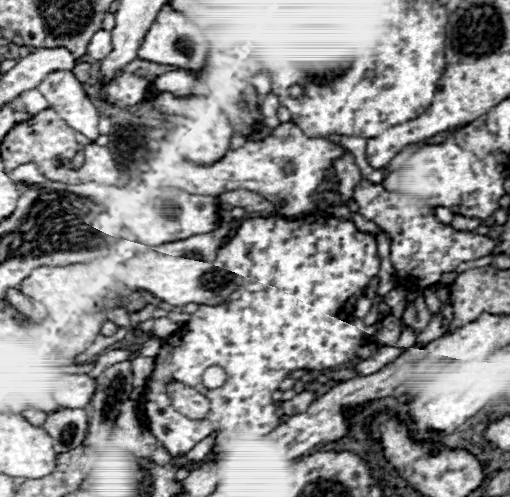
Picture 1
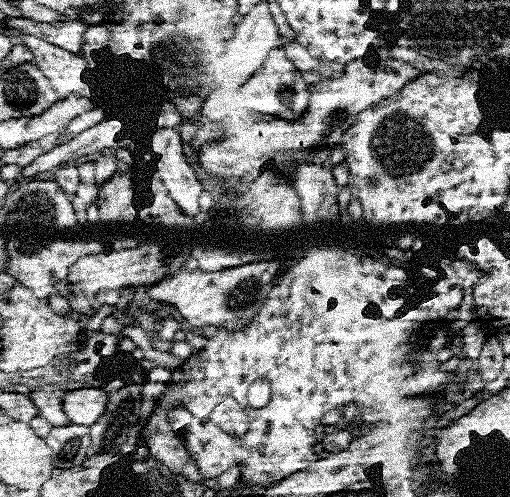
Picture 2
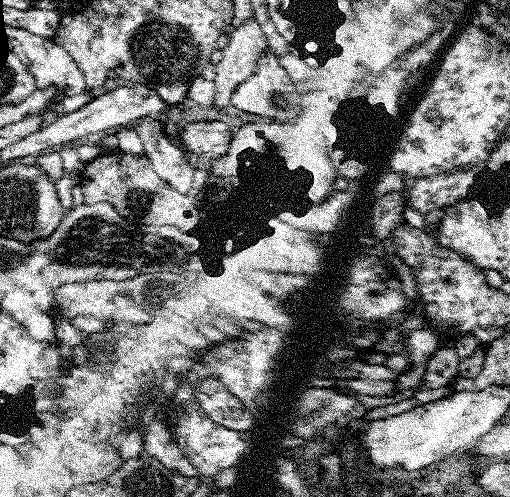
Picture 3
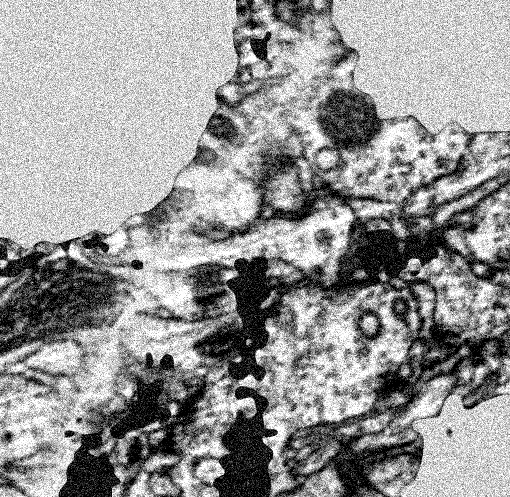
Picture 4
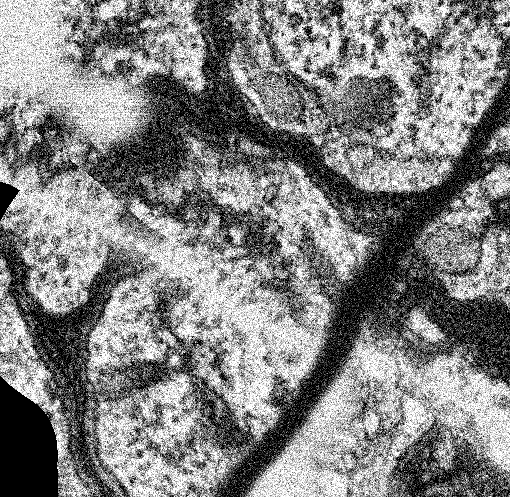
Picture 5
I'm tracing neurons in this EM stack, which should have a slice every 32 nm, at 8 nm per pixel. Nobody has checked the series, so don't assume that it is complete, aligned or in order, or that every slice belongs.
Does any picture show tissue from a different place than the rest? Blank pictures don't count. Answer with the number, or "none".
5

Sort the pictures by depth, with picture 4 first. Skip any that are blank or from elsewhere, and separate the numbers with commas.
4, 1, 2, 3

